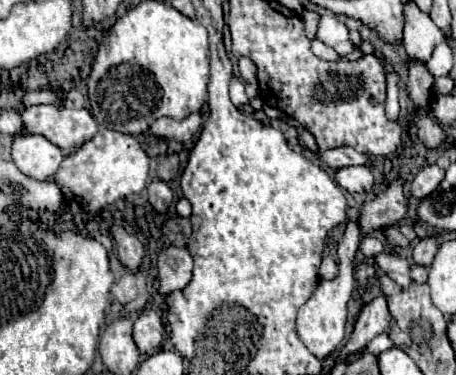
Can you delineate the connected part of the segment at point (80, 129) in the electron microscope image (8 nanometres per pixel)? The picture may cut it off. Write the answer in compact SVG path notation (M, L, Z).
M31 106L21 112L21 134L43 134L61 150L81 148L97 134L97 122L89 110L69 110L59 106Z

